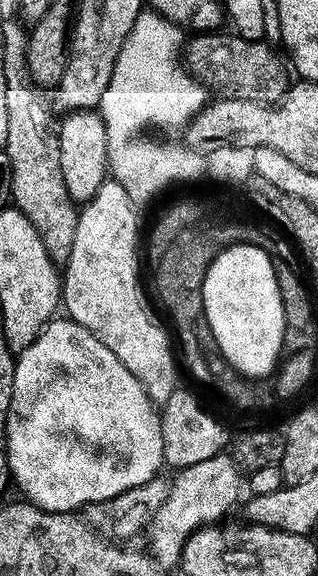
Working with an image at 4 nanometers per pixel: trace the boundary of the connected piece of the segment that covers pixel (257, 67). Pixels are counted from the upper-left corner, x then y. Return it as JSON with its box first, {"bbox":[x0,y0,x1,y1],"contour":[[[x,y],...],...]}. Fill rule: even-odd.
{"bbox":[182,32,290,106],"contour":[[[201,32],[185,42],[182,59],[197,82],[209,92],[214,91],[217,96],[228,99],[254,101],[268,106],[278,105],[284,99],[290,86],[289,68],[269,42],[246,41],[240,36],[230,35],[230,38],[212,44],[212,38],[211,32]]]}

